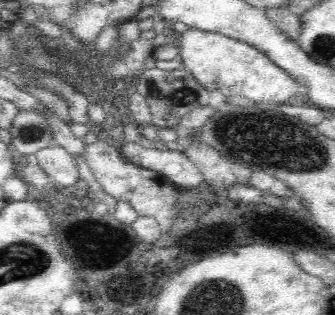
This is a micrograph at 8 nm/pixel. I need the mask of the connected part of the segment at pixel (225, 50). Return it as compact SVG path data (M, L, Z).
M186 29L176 43L185 68L207 90L219 90L226 97L240 96L257 104L285 104L299 92L298 82L261 50L246 42L216 32Z

